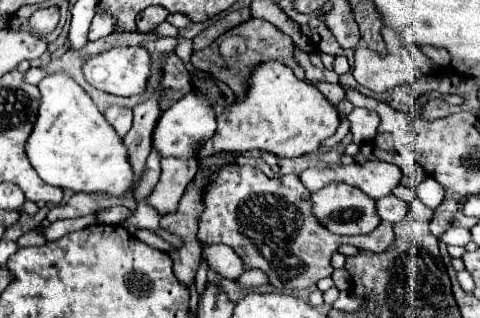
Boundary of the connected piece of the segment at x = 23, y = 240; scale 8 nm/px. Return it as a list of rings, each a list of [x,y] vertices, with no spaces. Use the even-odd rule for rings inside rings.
[[[31,230],[31,232],[27,232],[25,236],[21,236],[21,238],[17,240],[17,246],[19,246],[19,248],[27,248],[27,246],[41,246],[43,242],[45,242],[43,236],[37,234],[35,230]]]

